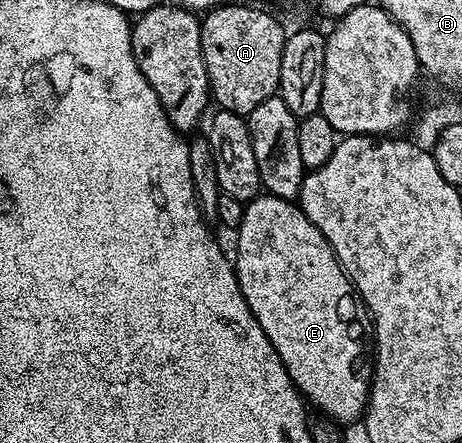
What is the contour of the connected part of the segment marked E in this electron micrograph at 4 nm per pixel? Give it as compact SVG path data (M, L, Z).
M268 194L256 196L245 204L243 222L236 228L235 236L235 271L239 290L263 334L267 334L271 346L275 346L297 391L321 411L322 417L338 425L360 421L369 402L370 381L366 379L367 368L364 368L365 355L371 352L370 341L369 344L365 341L367 309L349 281L349 275L341 268L327 238L323 238L321 231L294 201Z

